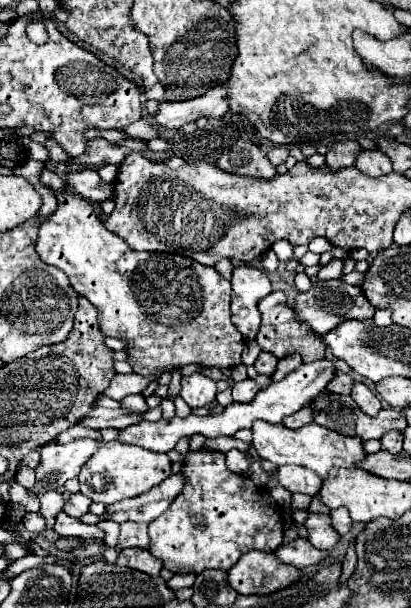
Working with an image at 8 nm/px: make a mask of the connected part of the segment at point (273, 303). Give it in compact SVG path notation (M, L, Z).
M284 292L268 294L266 298L260 300L258 308L260 308L260 314L262 314L262 326L260 326L260 332L256 336L256 342L260 344L262 350L272 352L276 358L284 358L284 356L288 356L292 352L298 352L306 364L324 358L324 348L326 346L324 346L322 338L318 334L310 332L306 326L298 324L298 320L294 318L292 308L286 304Z

